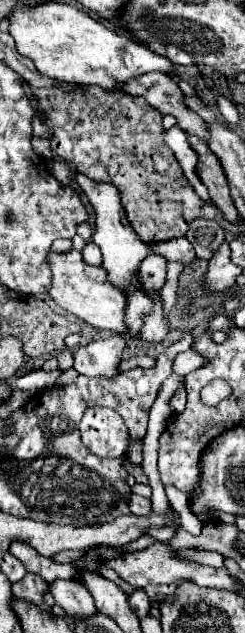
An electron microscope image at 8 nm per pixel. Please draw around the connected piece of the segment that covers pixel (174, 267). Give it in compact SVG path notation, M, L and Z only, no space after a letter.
M169 261L169 263L167 263L167 281L165 281L165 283L177 283L183 267L185 267L185 265L179 263L179 261Z

